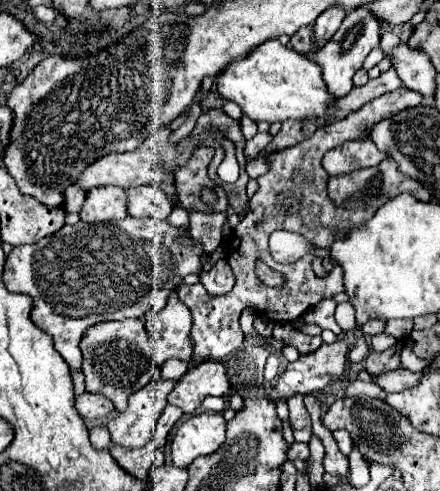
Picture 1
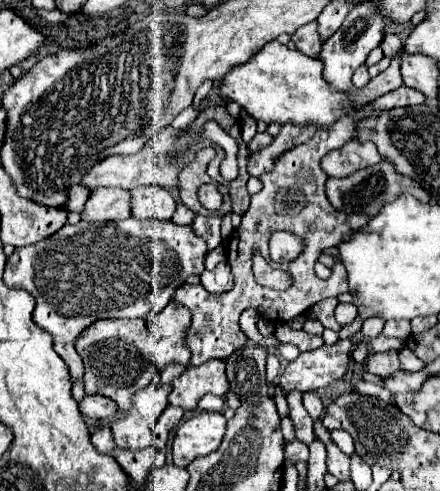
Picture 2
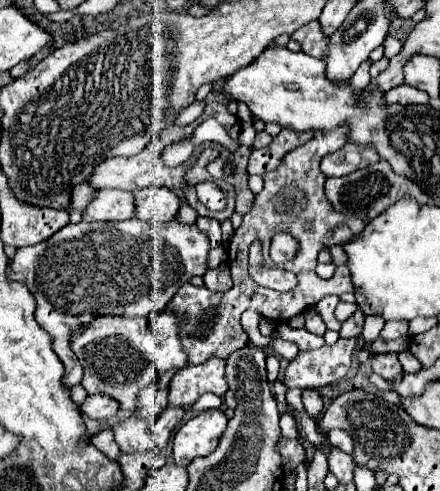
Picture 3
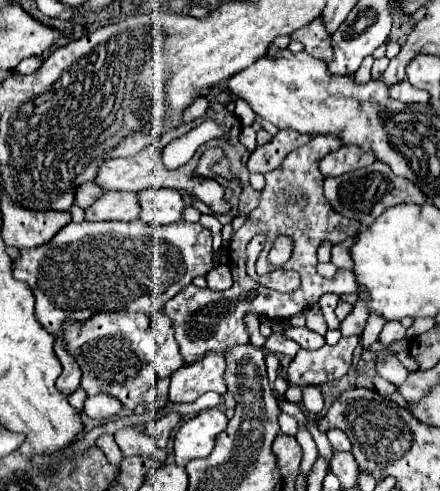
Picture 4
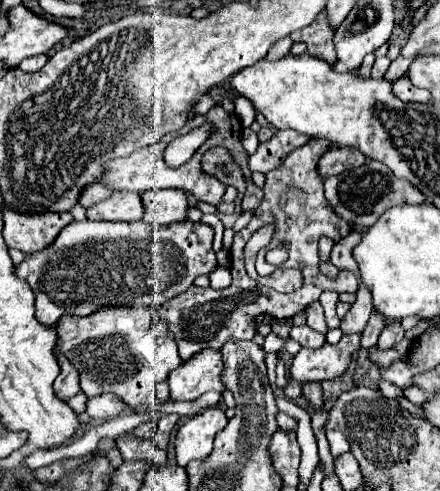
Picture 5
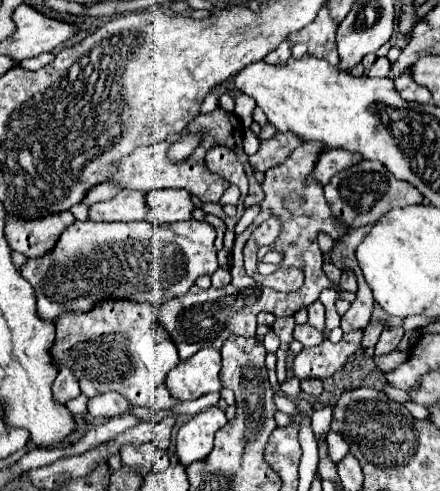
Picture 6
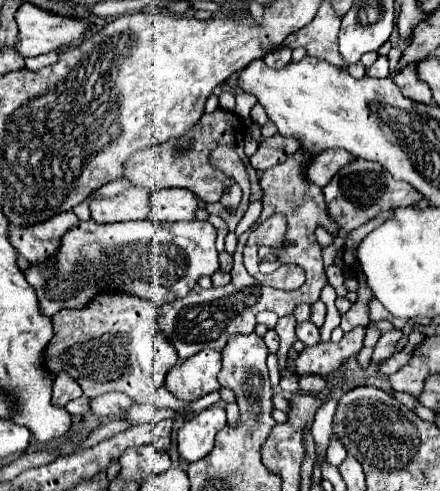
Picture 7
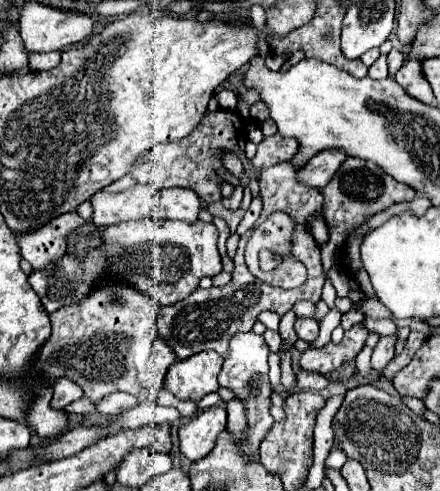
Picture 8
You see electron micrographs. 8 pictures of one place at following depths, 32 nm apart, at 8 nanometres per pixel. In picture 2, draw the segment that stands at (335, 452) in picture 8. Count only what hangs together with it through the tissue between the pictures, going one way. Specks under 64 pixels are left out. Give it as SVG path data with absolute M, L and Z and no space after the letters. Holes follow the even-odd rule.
M332 430L332 440L345 454L352 455L354 453L354 441L346 430Z

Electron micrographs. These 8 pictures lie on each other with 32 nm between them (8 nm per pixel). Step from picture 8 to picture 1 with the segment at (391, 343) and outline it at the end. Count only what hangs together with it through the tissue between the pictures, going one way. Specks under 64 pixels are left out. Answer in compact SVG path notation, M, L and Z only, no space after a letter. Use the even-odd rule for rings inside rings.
M388 320L386 322L386 334L402 340L404 336L408 336L414 330L414 320Z

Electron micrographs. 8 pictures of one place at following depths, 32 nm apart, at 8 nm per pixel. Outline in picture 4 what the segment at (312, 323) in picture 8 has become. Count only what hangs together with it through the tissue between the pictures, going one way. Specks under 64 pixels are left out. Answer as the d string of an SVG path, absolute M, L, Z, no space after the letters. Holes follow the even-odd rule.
M286 326L284 330L284 336L298 342L300 348L306 348L306 350L316 350L324 344L324 336L308 330L306 326L304 328L294 328L294 326Z

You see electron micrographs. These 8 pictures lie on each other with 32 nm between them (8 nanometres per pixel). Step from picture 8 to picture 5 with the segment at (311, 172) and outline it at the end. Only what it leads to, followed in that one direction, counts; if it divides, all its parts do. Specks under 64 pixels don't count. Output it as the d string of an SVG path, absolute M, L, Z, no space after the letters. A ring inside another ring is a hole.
M334 148L320 158L318 172L322 178L328 178L328 176L338 176L340 172L364 166L368 162L372 160L368 160L368 156L364 156L362 152L356 152L352 148Z

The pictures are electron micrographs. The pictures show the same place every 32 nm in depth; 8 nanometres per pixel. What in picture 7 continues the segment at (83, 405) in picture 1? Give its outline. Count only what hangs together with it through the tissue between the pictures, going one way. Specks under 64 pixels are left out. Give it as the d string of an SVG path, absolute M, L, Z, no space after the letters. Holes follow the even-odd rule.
M112 392L98 396L96 400L90 400L90 412L98 418L116 418L122 416L124 410L128 410L134 402L122 394L122 392Z

